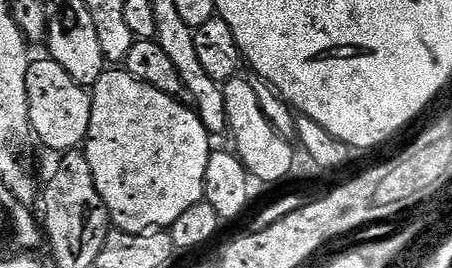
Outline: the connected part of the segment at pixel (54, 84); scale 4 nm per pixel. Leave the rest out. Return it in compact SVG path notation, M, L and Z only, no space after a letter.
M44 56L30 63L27 67L25 76L25 92L29 100L29 120L31 121L31 133L43 146L48 146L51 150L66 152L69 150L78 150L86 143L87 133L89 132L89 120L91 119L91 95L88 87L83 86L61 64L57 64L55 59L50 56Z

